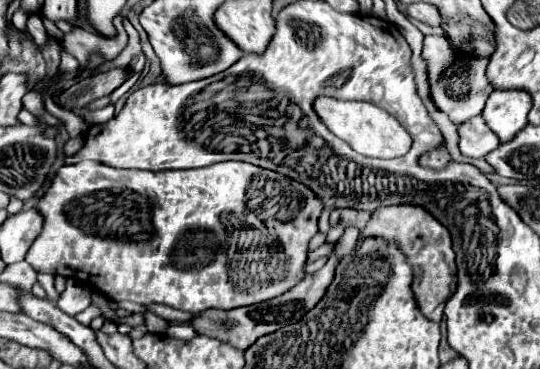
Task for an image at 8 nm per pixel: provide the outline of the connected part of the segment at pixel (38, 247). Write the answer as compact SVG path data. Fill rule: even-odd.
M81 161L77 165L63 165L55 173L45 195L37 199L35 207L43 213L43 231L25 255L25 261L33 269L75 277L87 285L95 285L95 289L113 301L127 299L139 305L163 303L189 313L199 313L209 307L233 309L255 305L293 289L305 277L313 225L317 225L323 211L321 199L317 199L317 195L303 183L243 161L223 161L201 169L157 173L113 169L97 161ZM225 215L249 219L253 227L265 231L269 243L281 247L281 255L285 255L285 275L281 275L281 279L269 279L269 283L257 283L257 287L245 287L245 291L229 279L229 255L225 255L225 247L229 247L229 231L225 227Z

